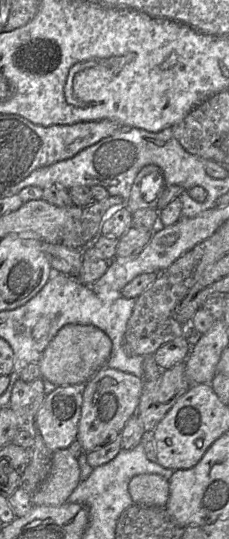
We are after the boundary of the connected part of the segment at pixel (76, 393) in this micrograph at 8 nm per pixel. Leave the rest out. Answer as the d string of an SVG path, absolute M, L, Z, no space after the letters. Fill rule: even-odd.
M59 385L46 395L35 425L51 451L67 449L77 439L83 402L83 386Z

